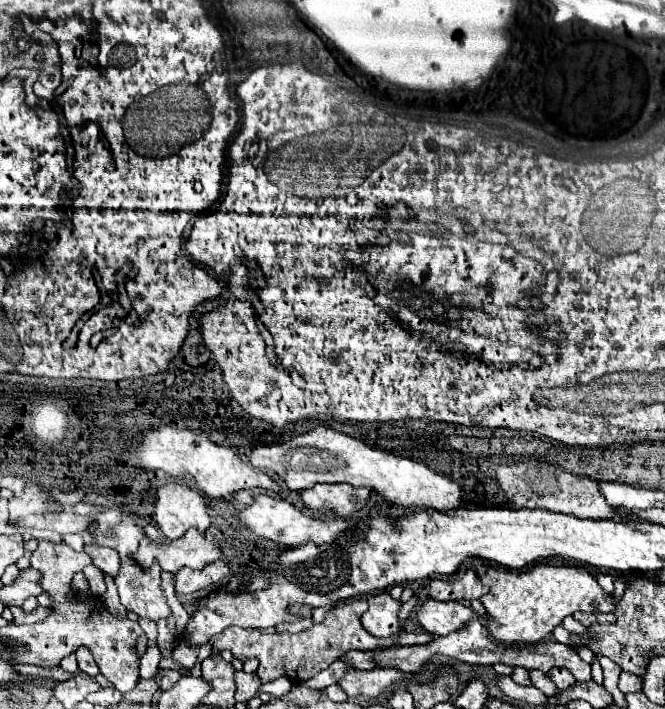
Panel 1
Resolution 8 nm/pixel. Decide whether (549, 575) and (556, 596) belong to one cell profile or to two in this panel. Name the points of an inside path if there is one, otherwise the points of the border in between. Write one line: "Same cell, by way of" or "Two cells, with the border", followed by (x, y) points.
Same cell, by way of (557, 595)

